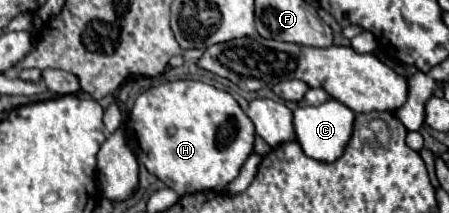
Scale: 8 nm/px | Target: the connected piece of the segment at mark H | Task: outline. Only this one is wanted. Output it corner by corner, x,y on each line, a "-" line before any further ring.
171,81
141,93
125,123
125,135
127,145
131,147
135,157
147,167
147,171
159,177
169,189
177,191
179,195
201,193
205,189
221,191
239,175
243,163
253,153
255,141
253,121
249,121
247,113
239,107
239,103
229,93
201,81

